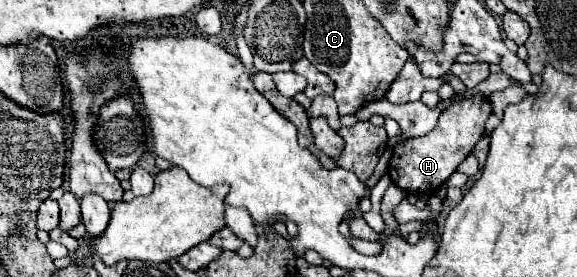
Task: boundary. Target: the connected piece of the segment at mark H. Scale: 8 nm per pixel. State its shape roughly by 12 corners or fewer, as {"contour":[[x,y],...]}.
{"contour":[[479,93],[441,111],[423,137],[399,141],[391,181],[433,193],[485,131]]}

